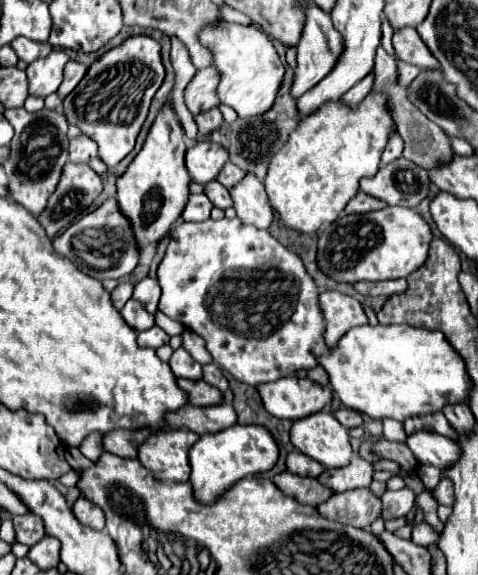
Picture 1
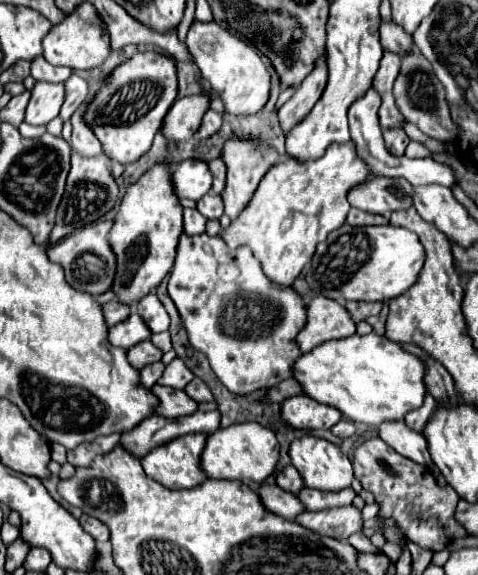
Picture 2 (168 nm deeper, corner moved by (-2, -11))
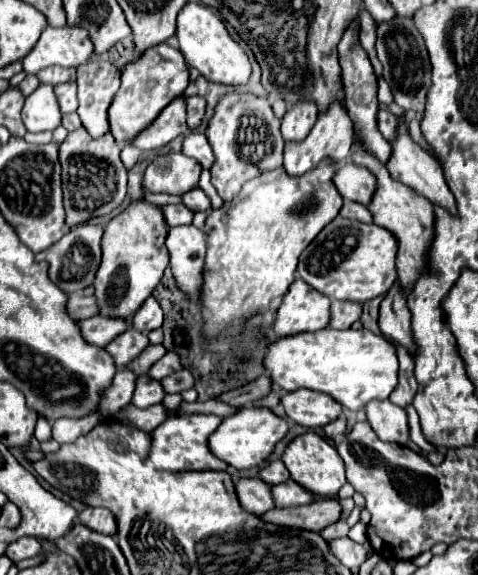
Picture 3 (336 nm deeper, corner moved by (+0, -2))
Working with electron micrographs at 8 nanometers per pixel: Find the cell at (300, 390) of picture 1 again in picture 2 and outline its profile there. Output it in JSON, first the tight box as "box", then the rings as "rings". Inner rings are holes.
{"box":[280,395,342,431],"rings":[[[308,395],[284,399],[280,415],[292,429],[312,429],[312,431],[330,429],[342,417],[342,413],[334,411],[334,407],[326,407],[324,403],[318,403]]]}

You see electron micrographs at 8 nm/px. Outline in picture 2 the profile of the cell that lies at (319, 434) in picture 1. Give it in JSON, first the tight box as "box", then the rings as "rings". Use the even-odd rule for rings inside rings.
{"box":[290,435,354,491],"rings":[[[302,435],[290,445],[292,465],[300,471],[306,487],[340,491],[354,481],[352,463],[342,451],[316,435]]]}

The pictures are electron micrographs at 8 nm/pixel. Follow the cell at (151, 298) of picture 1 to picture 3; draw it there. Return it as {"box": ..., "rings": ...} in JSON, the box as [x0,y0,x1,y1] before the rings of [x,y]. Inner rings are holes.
{"box":[134,298,164,334],"rings":[[[148,298],[144,302],[144,306],[134,314],[134,328],[148,334],[156,328],[162,326],[162,320],[164,320],[164,314],[162,314],[162,308],[160,304],[156,302],[156,298]]]}

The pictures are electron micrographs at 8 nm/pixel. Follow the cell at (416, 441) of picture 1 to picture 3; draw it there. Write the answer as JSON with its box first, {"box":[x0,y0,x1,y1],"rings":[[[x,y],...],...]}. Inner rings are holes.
{"box":[364,400,410,444],"rings":[[[374,400],[368,402],[364,410],[376,436],[380,436],[384,442],[406,444],[410,438],[410,428],[404,408],[392,404],[390,400]]]}

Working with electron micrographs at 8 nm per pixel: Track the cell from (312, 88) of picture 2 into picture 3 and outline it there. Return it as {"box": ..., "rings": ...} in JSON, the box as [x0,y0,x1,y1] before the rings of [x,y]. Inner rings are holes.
{"box":[282,102,318,142],"rings":[[[300,102],[292,106],[282,118],[282,138],[286,142],[304,140],[312,130],[316,118],[318,118],[318,110],[314,102]]]}

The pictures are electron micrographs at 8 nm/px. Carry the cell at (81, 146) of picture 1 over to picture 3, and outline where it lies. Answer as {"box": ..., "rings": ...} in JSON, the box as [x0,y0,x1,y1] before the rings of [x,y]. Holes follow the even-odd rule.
{"box":[78,58,120,138],"rings":[[[90,58],[78,66],[78,116],[92,138],[100,138],[110,130],[108,108],[118,88],[120,70],[108,60]]]}

